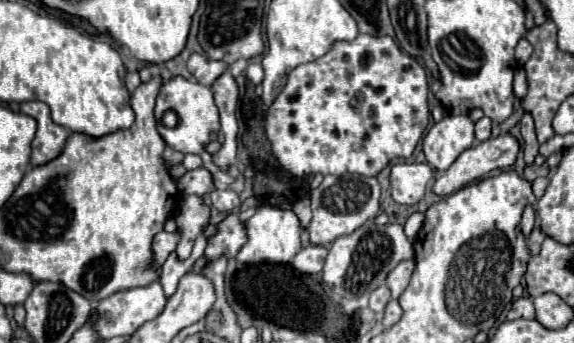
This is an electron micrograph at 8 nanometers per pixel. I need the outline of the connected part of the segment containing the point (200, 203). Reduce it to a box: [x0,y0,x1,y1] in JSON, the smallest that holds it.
[174,195,210,261]

